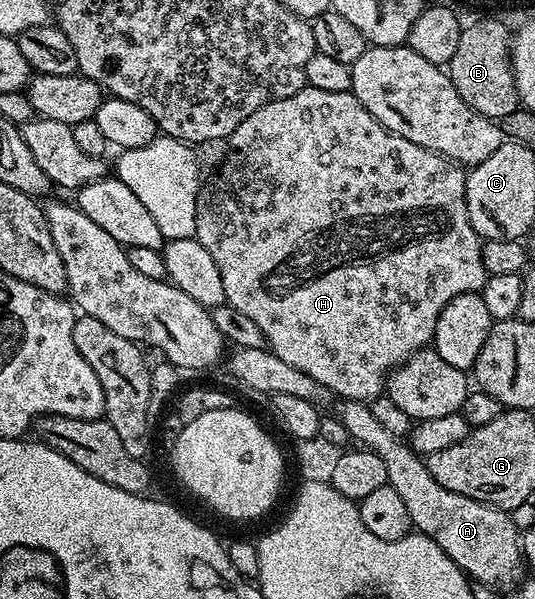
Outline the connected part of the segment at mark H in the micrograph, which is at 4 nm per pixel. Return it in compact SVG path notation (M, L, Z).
M305 85L303 90L294 92L294 96L286 96L273 102L267 102L262 104L262 108L258 108L258 112L250 112L250 116L246 116L246 120L242 120L242 124L238 124L238 128L234 128L234 132L228 135L226 145L228 145L228 151L225 152L224 159L221 160L220 167L216 170L216 175L209 182L207 179L201 185L200 195L196 201L196 232L194 235L202 244L202 248L206 248L206 252L210 252L214 264L218 264L218 273L222 276L225 303L238 308L238 312L243 312L245 316L250 316L250 320L254 320L254 324L258 324L258 328L262 328L267 349L276 354L278 360L286 360L286 364L290 364L290 368L298 368L298 372L306 372L306 376L318 380L318 384L322 384L325 391L332 393L333 390L338 396L337 399L371 403L373 398L379 398L385 393L386 376L391 374L397 366L403 364L411 354L416 354L431 343L442 308L446 308L446 304L450 300L454 300L454 296L474 294L483 290L484 281L488 279L488 269L484 267L482 260L482 252L484 251L482 239L476 235L474 228L470 228L470 216L466 212L465 167L461 166L459 162L450 161L449 158L438 152L427 150L418 144L410 144L410 140L390 133L377 118L370 116L370 112L366 112L366 108L362 108L362 104L352 93L322 92L322 88L314 88L310 85Z

